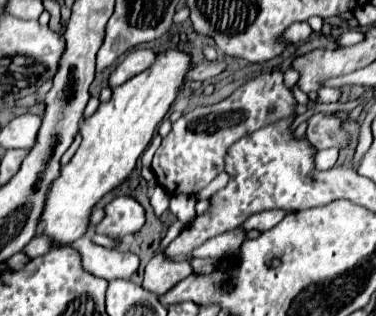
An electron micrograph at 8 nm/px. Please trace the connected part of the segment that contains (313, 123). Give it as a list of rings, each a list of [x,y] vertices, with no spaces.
[[[317,113],[307,119],[307,141],[313,143],[315,149],[345,147],[347,133],[341,129],[341,121],[337,117]]]

